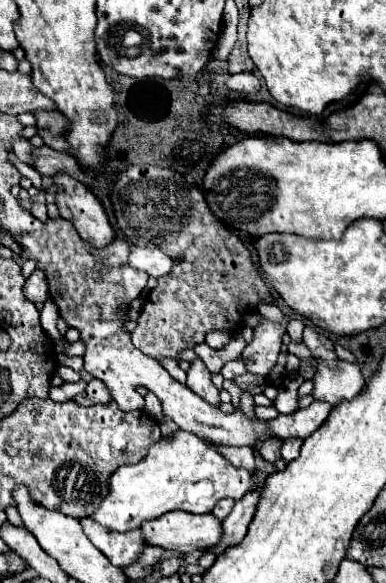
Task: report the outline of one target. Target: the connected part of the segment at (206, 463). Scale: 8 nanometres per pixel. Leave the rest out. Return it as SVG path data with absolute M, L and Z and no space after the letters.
M177 431L173 439L161 439L151 445L147 457L139 463L123 465L111 475L109 495L93 519L107 529L131 531L143 521L157 519L169 511L211 513L217 501L225 497L237 501L253 489L257 489L257 481L247 469L233 467L197 435Z

